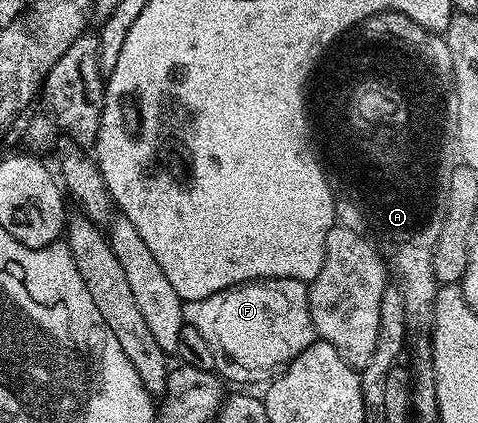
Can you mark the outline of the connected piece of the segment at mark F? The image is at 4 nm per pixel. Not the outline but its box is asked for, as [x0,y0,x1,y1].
[182,279,316,384]

